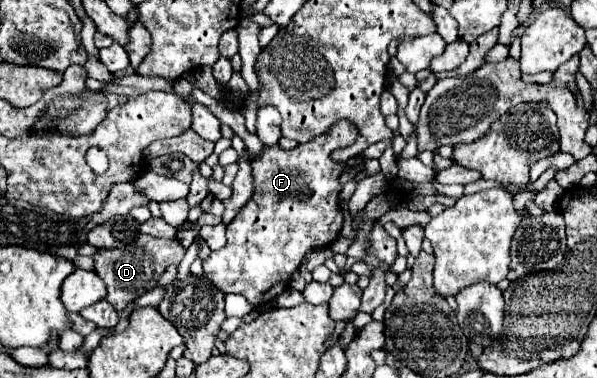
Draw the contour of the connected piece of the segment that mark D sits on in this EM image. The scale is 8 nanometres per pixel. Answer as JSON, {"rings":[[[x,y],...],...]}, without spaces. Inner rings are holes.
{"rings":[[[139,234],[139,238],[133,244],[129,244],[125,250],[119,250],[119,248],[99,250],[93,256],[93,260],[95,260],[95,272],[107,284],[107,296],[105,298],[115,306],[117,312],[121,312],[137,296],[155,288],[161,274],[169,266],[177,266],[183,260],[183,256],[185,256],[185,248],[179,244],[177,238],[163,240],[163,238],[153,238],[153,236]]]}

